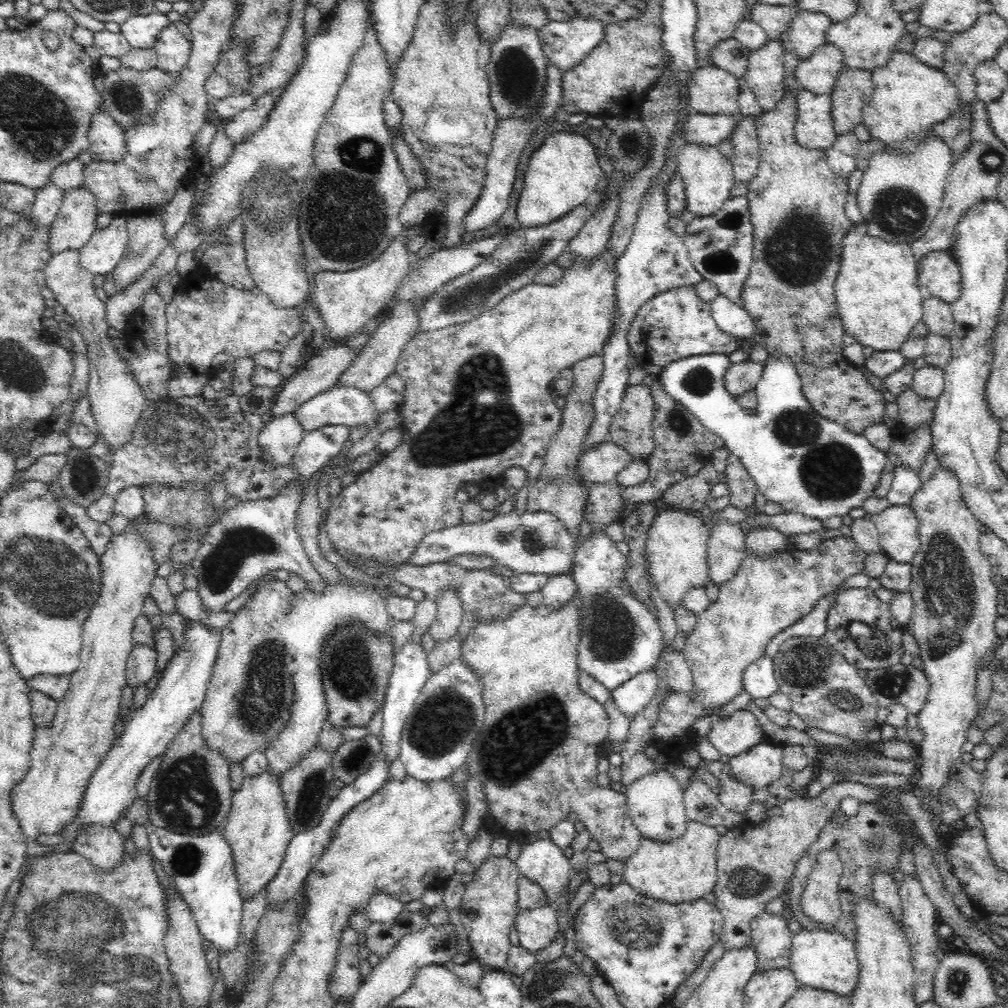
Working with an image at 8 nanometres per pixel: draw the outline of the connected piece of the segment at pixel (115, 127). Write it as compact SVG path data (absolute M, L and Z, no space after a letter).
M102 107L93 113L89 141L90 150L96 152L100 161L118 162L126 154L123 127L110 113L103 112Z

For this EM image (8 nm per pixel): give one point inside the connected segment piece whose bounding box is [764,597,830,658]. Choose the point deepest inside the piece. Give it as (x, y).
(813, 624)

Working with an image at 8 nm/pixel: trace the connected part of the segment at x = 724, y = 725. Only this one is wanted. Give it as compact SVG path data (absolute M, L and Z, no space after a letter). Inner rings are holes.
M744 709L716 721L708 734L708 740L720 755L734 757L763 743L764 734L756 715Z

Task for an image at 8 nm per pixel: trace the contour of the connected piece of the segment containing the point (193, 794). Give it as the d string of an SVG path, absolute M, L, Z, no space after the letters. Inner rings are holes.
M200 711L192 713L185 721L184 728L162 756L161 768L147 795L150 822L179 835L204 836L223 826L234 794L229 777L230 762L207 747L201 725Z

